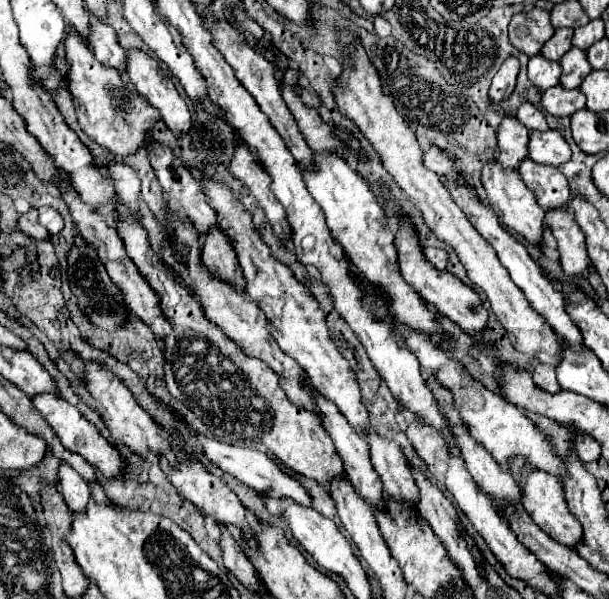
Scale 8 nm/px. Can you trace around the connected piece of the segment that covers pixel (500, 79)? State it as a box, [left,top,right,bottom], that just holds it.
[490,56,520,102]

